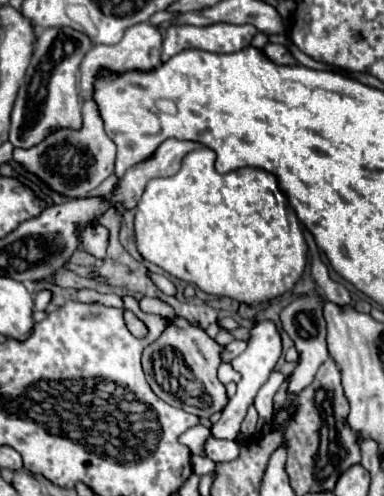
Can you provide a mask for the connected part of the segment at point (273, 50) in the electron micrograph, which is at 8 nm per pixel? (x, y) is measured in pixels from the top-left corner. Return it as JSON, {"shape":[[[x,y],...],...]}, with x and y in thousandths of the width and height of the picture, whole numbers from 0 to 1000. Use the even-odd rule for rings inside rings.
{"shape":[[[695,89],[680,105],[716,129],[768,129],[768,117],[747,105],[737,89]]]}

